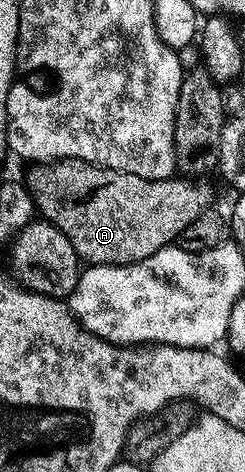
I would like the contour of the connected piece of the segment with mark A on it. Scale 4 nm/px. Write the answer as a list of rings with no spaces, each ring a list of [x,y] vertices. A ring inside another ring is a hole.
[[[75,159],[37,163],[30,169],[33,170],[27,176],[27,184],[36,212],[63,231],[63,235],[71,239],[71,247],[75,247],[78,258],[89,265],[130,265],[139,259],[147,259],[147,255],[155,255],[155,251],[174,244],[184,229],[213,205],[212,187],[205,179],[188,175],[148,181],[139,175],[104,169],[101,165]]]

